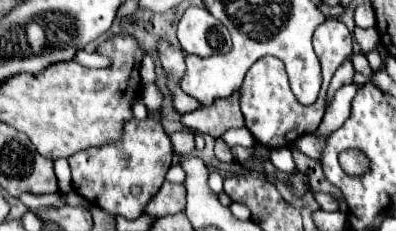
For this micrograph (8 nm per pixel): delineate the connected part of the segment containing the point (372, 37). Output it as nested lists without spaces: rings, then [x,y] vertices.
[[[355,27],[355,39],[361,45],[363,53],[369,53],[377,47],[379,33],[377,33],[377,29],[359,29],[359,27]]]

